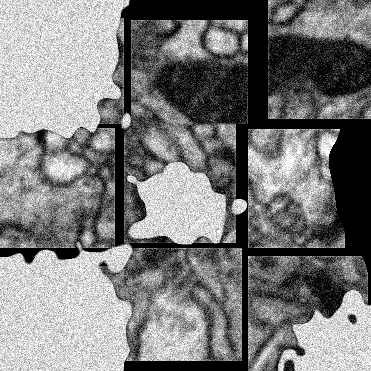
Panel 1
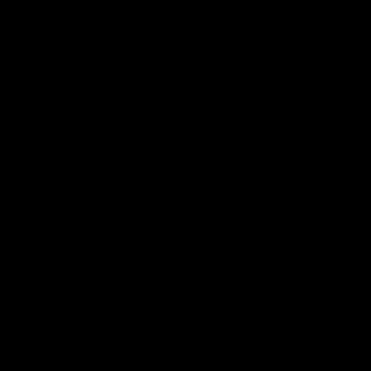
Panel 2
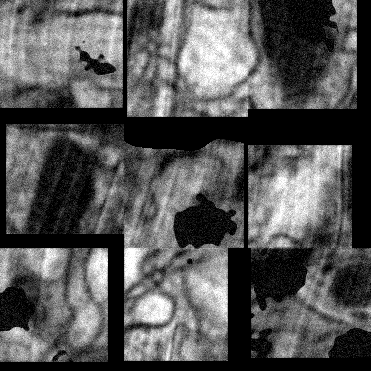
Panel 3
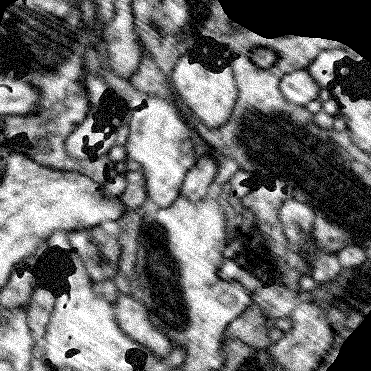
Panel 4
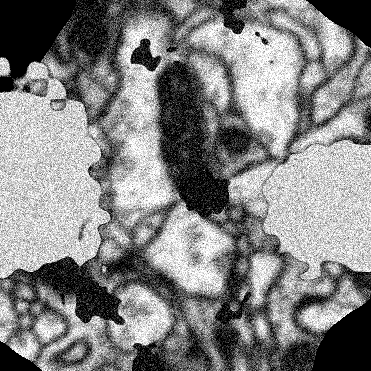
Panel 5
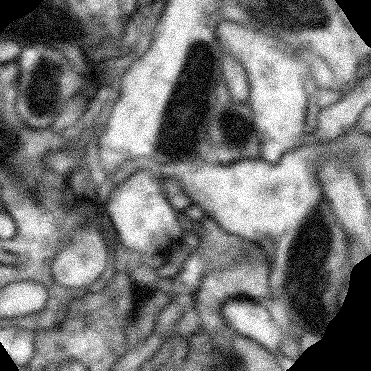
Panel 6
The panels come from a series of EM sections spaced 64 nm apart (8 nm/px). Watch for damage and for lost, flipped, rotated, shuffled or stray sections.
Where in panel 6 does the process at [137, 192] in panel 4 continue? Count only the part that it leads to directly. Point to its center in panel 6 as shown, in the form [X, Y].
[178, 199]

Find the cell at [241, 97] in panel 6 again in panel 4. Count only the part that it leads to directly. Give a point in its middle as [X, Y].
[131, 319]

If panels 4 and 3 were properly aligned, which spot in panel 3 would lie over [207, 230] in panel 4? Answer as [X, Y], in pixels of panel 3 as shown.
[275, 190]

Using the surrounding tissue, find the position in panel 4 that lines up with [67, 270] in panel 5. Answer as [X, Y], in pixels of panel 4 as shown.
[274, 143]

